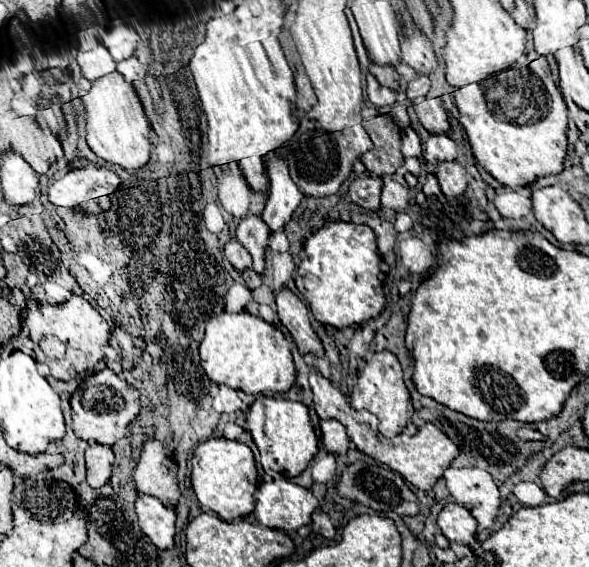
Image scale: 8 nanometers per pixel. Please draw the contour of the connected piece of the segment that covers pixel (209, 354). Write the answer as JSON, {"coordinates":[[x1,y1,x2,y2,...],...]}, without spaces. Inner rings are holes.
{"coordinates":[[222,311,206,323,206,335,200,343,200,361,214,383,242,389,244,393,284,393,296,381,288,339,272,323,248,311]]}

